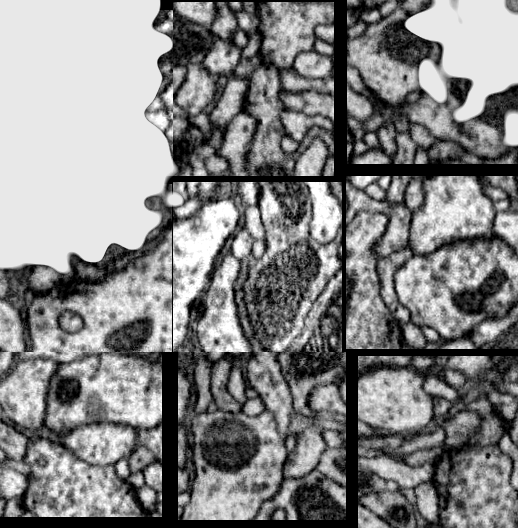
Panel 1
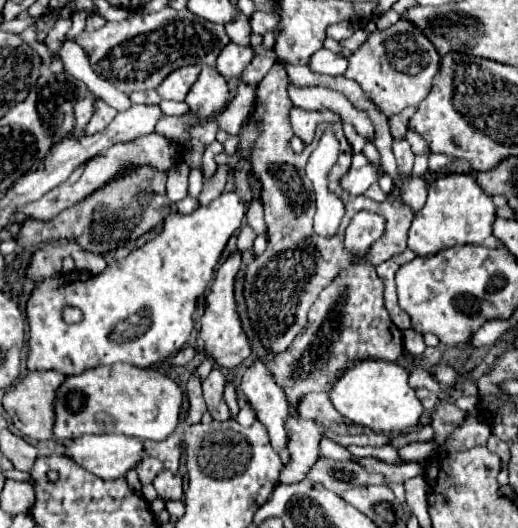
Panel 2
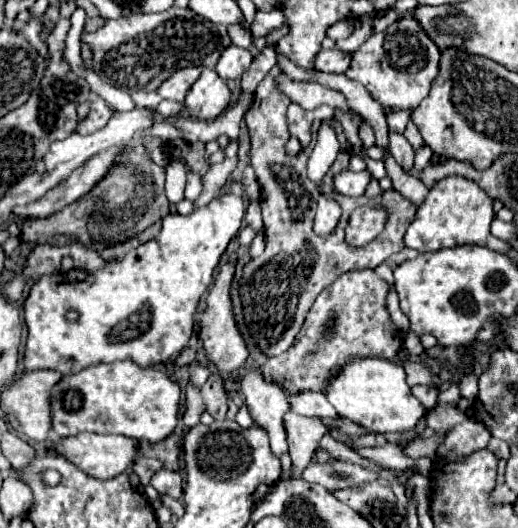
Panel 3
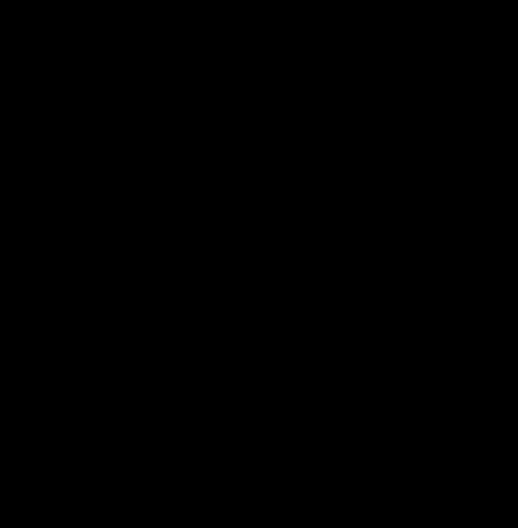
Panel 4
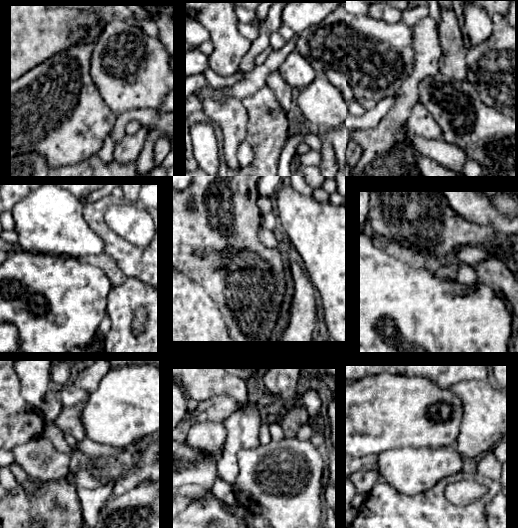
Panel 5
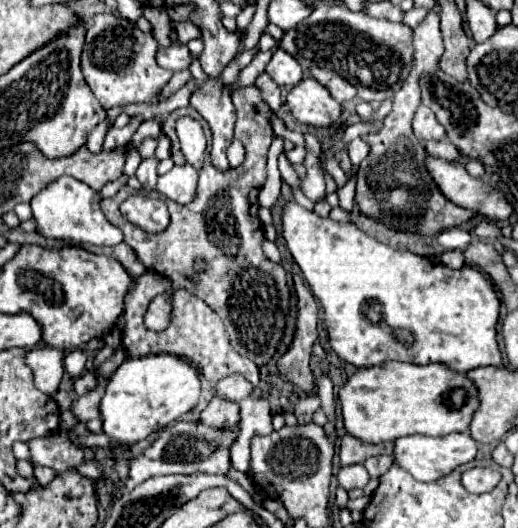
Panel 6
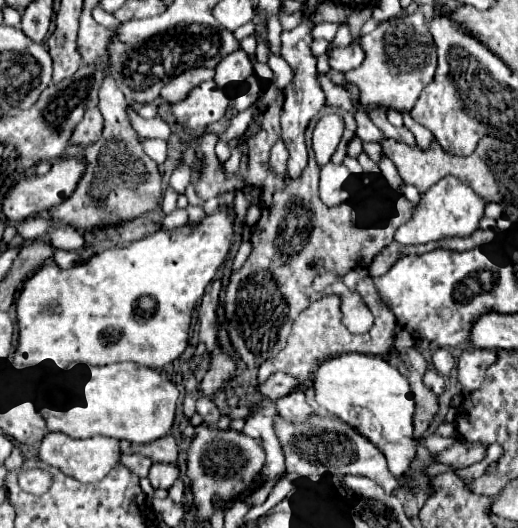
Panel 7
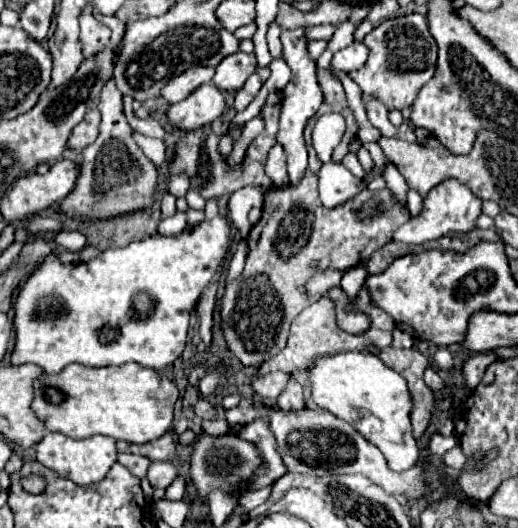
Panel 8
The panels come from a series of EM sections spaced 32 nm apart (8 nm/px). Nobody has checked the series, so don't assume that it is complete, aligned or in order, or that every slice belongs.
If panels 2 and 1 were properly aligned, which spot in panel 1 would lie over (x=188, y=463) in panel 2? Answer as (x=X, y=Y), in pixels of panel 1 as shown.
(x=193, y=454)

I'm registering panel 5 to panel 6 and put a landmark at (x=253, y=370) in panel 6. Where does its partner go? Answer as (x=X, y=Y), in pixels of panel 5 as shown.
(x=242, y=386)

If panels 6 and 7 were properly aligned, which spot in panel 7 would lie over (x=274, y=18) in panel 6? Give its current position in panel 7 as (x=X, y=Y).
(x=243, y=18)

